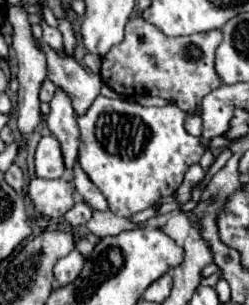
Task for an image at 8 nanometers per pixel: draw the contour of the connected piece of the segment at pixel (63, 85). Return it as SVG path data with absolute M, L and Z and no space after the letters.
M39 41L39 49L43 49L47 59L47 79L67 93L77 115L85 113L99 95L99 89L103 85L101 77L85 71L75 61L75 57L61 57L53 47L43 41Z

